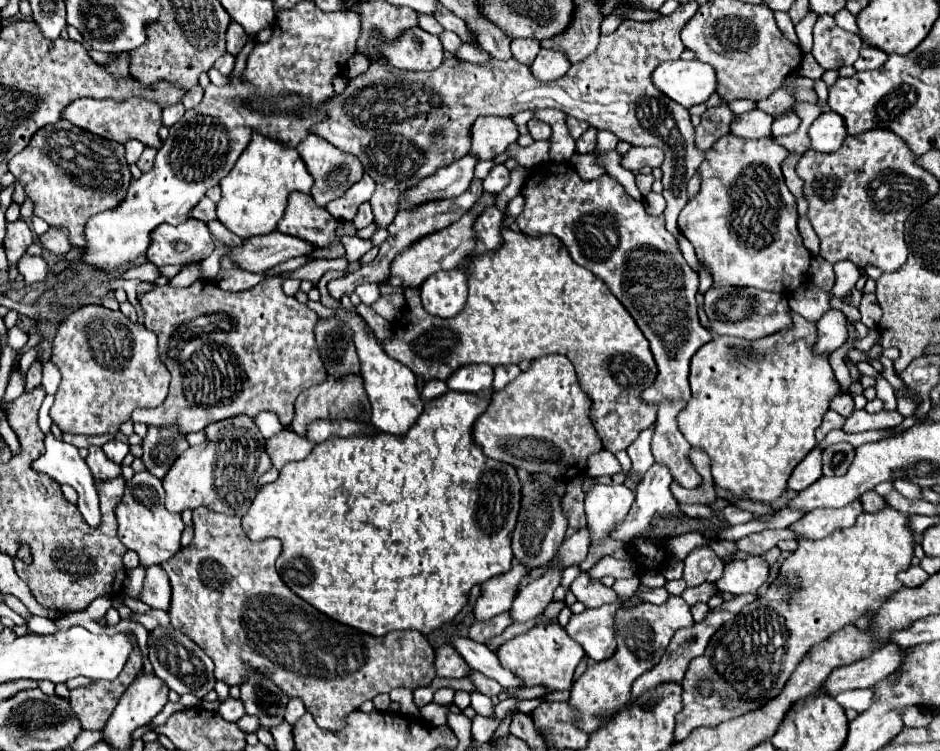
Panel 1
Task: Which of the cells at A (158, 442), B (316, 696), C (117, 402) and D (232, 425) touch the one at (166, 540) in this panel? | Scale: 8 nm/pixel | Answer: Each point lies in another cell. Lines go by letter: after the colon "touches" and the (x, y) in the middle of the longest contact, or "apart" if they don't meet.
A: touches (153, 475)
B: touches (172, 556)
C: apart
D: touches (164, 500)

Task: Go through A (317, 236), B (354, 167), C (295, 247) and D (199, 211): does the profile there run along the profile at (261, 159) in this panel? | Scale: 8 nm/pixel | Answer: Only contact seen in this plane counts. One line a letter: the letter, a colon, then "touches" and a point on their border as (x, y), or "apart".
A: touches (287, 203)
B: touches (306, 168)
C: touches (260, 234)
D: touches (216, 210)

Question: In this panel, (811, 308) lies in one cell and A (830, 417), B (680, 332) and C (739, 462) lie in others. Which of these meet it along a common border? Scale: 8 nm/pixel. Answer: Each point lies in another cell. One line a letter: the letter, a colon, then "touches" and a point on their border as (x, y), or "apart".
A: apart
B: apart
C: touches (804, 317)

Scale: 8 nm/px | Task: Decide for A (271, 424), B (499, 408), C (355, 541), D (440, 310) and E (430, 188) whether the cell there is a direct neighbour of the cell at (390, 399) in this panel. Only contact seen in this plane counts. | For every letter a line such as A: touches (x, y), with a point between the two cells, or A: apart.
A: apart
B: apart
C: touches (408, 428)
D: apart
E: apart

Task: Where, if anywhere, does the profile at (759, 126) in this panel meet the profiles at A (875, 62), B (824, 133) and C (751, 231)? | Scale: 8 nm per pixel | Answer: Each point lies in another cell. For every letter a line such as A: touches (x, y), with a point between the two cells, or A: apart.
A: apart
B: apart
C: touches (749, 138)

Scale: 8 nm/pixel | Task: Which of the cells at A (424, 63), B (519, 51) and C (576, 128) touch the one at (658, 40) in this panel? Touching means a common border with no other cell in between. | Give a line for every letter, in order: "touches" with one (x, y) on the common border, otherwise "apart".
A: touches (411, 69)
B: touches (520, 62)
C: touches (579, 119)

